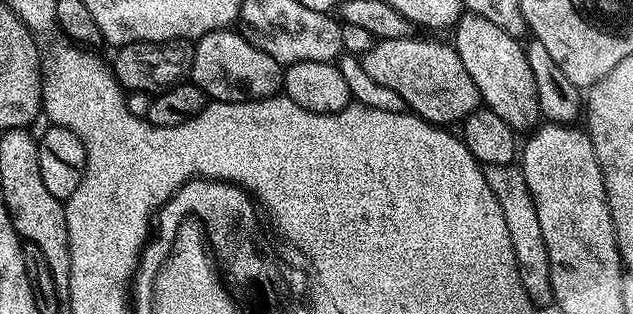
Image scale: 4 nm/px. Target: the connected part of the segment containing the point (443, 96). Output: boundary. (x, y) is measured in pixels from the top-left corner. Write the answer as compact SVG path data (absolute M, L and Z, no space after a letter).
M415 38L378 40L361 56L366 73L373 77L373 81L403 97L408 108L427 122L436 125L462 124L465 116L481 106L473 77L469 77L461 57L450 42Z

